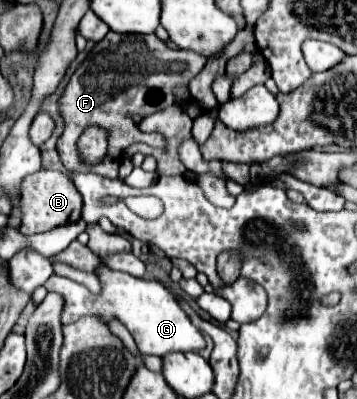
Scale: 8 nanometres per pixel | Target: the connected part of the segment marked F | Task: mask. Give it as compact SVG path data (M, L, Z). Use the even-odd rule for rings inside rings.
M108 33L102 41L98 41L88 53L86 59L80 63L80 67L70 77L64 93L58 99L58 111L64 119L64 133L58 137L58 153L66 169L78 169L80 173L92 171L110 179L118 177L118 167L122 161L122 149L126 149L134 143L145 142L153 147L165 147L164 138L157 133L143 133L134 123L134 115L146 117L156 111L162 111L170 105L180 103L180 99L174 95L176 87L186 87L188 81L198 73L198 55L182 49L170 49L164 41L160 41L156 35L122 35L122 33ZM88 127L100 127L108 133L108 155L102 159L100 165L88 165L82 161L82 155L78 151L78 137Z

